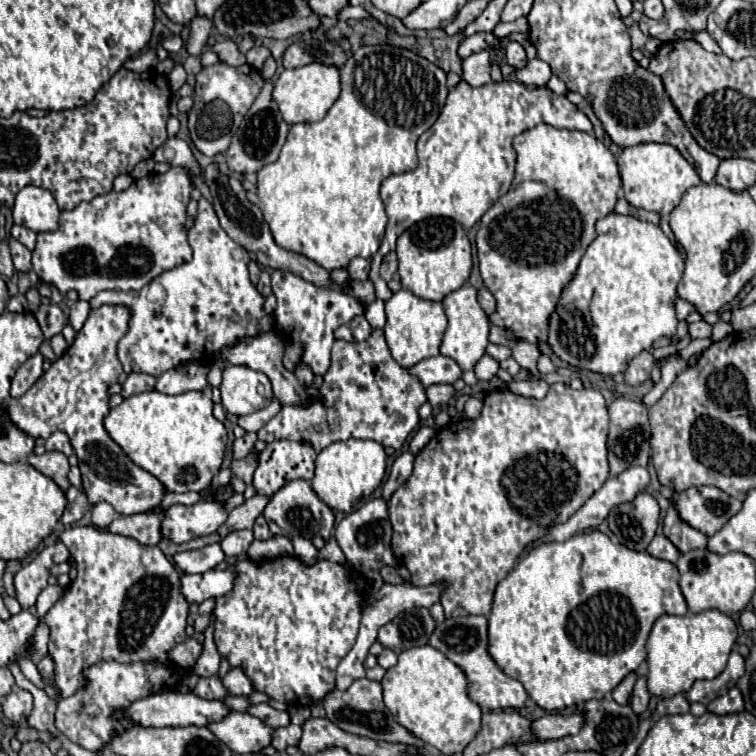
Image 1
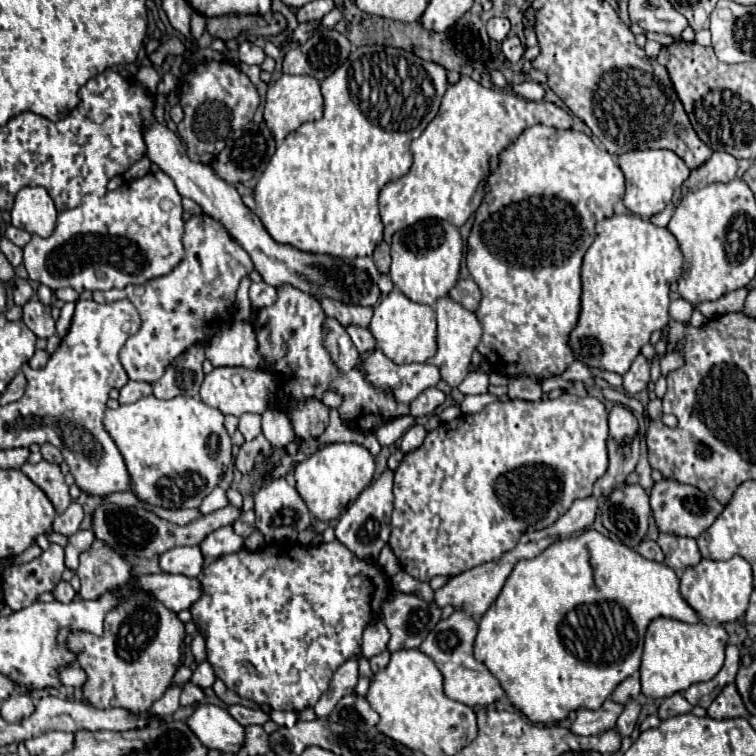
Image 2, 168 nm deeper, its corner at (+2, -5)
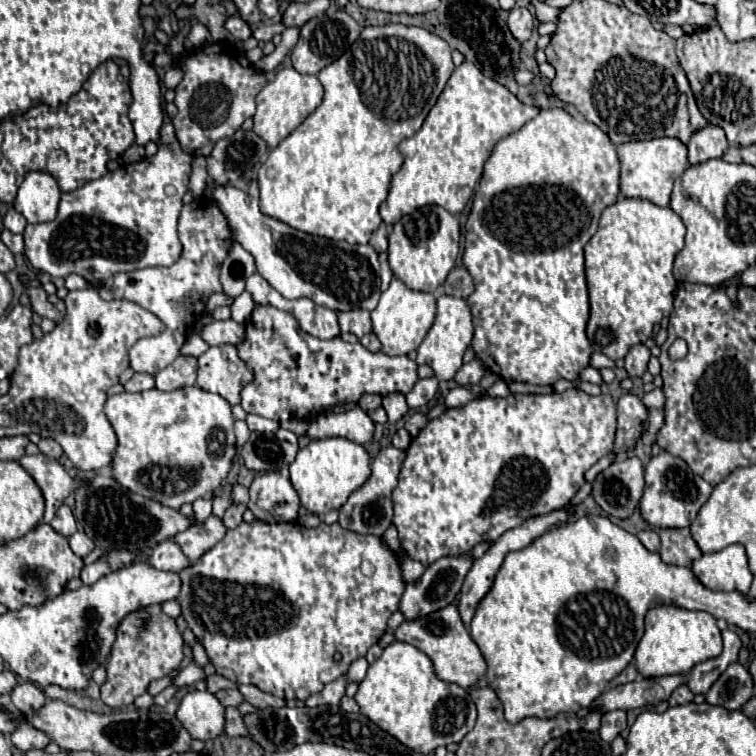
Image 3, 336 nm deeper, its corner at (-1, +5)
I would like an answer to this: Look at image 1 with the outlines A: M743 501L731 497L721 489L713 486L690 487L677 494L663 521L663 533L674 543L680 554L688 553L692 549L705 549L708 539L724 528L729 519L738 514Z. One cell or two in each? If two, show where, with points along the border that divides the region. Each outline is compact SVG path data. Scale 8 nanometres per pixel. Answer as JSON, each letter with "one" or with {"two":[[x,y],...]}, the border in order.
{"A":{"two":[[674,501],[679,516],[691,526],[703,532],[708,538]]}}

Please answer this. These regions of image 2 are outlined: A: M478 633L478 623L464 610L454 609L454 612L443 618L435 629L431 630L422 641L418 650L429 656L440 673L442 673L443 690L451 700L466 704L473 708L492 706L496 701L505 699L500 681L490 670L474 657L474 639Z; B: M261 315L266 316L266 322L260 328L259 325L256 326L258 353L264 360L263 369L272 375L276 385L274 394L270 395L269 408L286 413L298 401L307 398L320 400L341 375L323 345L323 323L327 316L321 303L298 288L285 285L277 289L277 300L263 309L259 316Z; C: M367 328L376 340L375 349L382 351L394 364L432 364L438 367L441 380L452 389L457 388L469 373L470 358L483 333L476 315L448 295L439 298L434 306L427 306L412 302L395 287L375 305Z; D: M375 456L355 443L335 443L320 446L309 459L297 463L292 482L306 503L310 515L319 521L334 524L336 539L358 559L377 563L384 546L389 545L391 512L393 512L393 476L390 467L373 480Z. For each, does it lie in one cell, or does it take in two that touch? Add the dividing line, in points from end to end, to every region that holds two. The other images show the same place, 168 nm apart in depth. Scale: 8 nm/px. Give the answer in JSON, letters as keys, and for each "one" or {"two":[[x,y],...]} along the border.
{"A":"one","B":"one","C":{"two":[[434,306],[432,308],[436,318],[436,348],[426,362]]},"D":{"two":[[373,481],[370,481],[358,493],[336,518],[334,523]]}}

